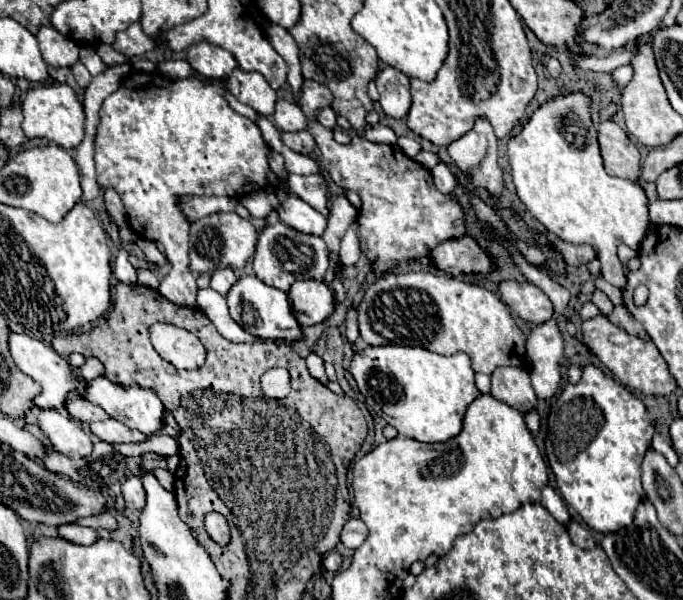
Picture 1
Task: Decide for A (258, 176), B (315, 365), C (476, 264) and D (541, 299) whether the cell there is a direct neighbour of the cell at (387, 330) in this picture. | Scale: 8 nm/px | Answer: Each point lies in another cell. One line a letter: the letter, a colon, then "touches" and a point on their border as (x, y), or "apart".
A: apart
B: apart
C: touches (449, 274)
D: touches (506, 304)

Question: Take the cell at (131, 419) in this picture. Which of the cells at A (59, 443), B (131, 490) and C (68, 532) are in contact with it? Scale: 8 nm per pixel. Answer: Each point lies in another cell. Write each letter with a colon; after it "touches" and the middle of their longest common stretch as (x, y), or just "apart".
A: apart
B: apart
C: apart

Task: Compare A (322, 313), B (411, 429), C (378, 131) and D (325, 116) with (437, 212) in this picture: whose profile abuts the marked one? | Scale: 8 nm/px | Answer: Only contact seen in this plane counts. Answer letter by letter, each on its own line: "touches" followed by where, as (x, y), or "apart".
A: apart
B: apart
C: touches (375, 142)
D: touches (318, 121)

